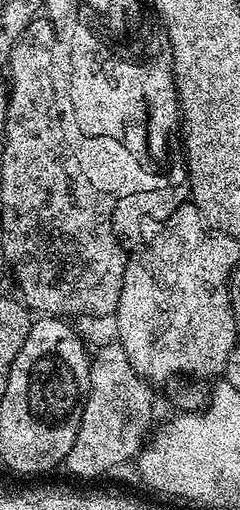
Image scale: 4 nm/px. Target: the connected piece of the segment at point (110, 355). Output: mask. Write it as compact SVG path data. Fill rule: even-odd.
M111 340L99 351L94 351L89 384L87 397L83 399L81 428L77 440L73 440L73 448L69 448L65 463L65 470L75 478L99 478L125 465L130 458L132 461L145 445L152 429L151 417L155 414L152 387L140 378L133 364L129 364L125 348L117 340Z

